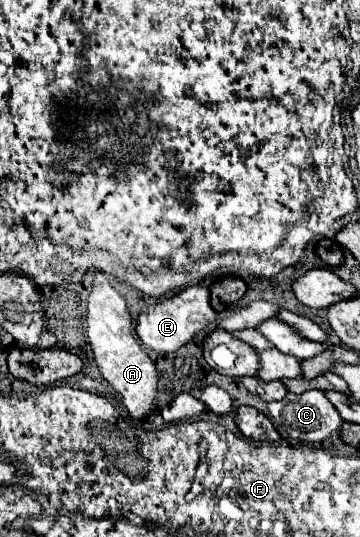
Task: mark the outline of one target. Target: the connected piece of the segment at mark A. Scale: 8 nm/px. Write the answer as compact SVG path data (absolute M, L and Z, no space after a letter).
M97 273L93 291L87 299L87 337L95 355L95 361L109 381L109 385L123 397L123 403L133 419L143 419L151 413L157 397L159 373L149 355L141 349L137 337L133 337L133 321L127 311L125 299L111 287L105 273Z

